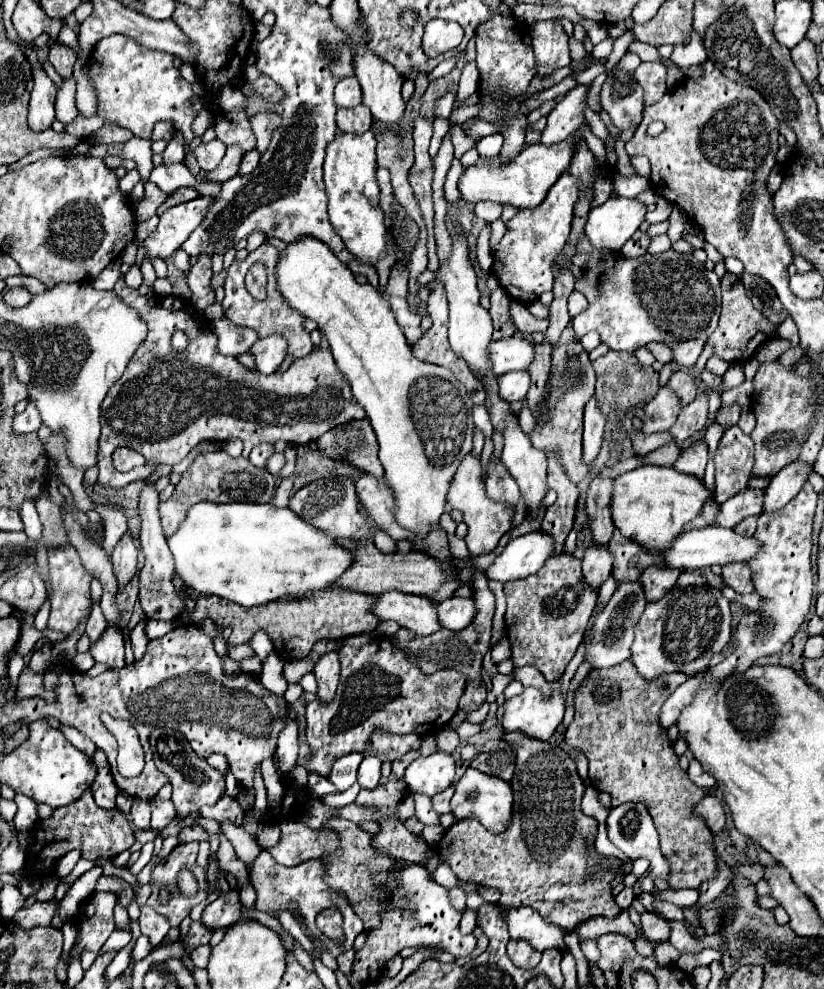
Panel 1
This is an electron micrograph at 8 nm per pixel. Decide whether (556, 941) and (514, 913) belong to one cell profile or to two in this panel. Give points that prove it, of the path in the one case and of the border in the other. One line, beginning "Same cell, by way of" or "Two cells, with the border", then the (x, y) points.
Same cell, by way of (534, 926)

